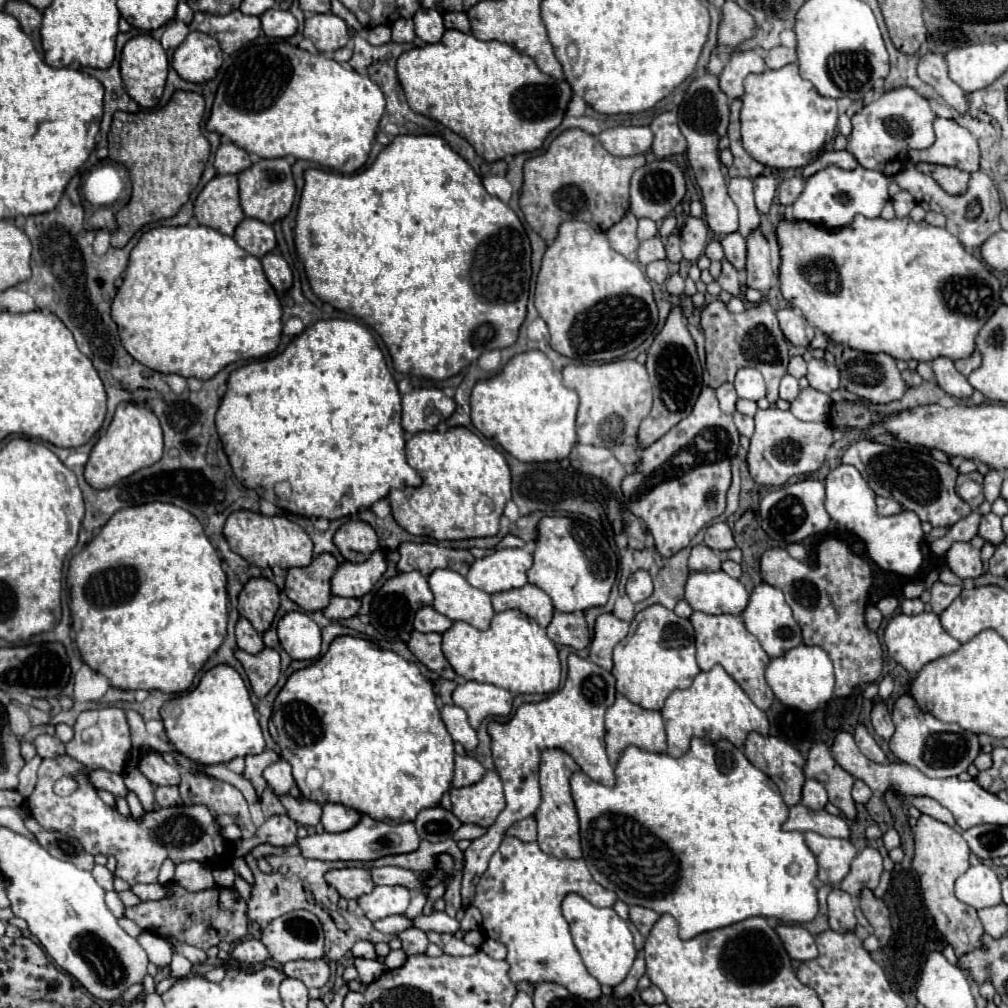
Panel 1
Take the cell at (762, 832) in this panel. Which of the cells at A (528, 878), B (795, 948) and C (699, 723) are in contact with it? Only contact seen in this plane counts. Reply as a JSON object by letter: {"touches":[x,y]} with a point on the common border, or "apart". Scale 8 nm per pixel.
{"A":{"touches":[596,880]},"B":{"touches":[791,923]},"C":{"touches":[706,739]}}

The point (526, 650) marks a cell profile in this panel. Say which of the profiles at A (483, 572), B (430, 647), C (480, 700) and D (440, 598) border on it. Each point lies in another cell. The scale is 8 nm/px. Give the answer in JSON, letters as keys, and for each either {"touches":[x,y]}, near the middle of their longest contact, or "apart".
{"A":"apart","B":{"touches":[446,658]},"C":{"touches":[489,684]},"D":{"touches":[474,626]}}

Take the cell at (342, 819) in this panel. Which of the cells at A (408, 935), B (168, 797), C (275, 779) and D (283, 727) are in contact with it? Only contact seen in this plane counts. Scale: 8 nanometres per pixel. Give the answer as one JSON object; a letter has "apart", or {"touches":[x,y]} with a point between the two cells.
{"A":"apart","B":"apart","C":"apart","D":{"touches":[342,804]}}

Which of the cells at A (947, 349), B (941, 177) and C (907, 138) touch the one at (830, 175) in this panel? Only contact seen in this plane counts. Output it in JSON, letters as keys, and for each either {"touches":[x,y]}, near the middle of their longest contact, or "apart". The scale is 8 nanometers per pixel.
{"A":{"touches":[838,228]},"B":"apart","C":{"touches":[874,170]}}

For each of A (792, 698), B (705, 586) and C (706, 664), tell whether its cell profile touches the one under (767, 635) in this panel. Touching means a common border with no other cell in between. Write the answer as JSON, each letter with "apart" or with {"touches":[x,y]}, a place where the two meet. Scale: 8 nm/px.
{"A":{"touches":[787,651]},"B":{"touches":[747,604]},"C":{"touches":[755,638]}}

